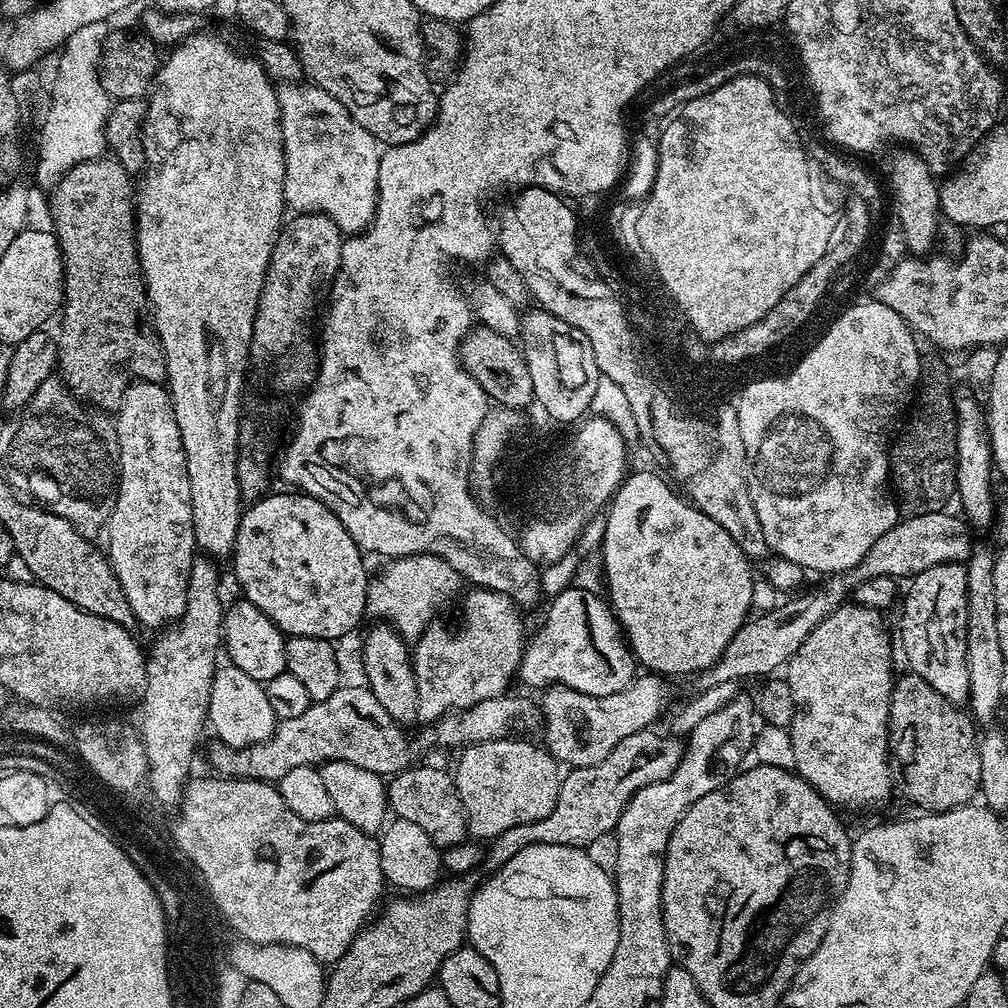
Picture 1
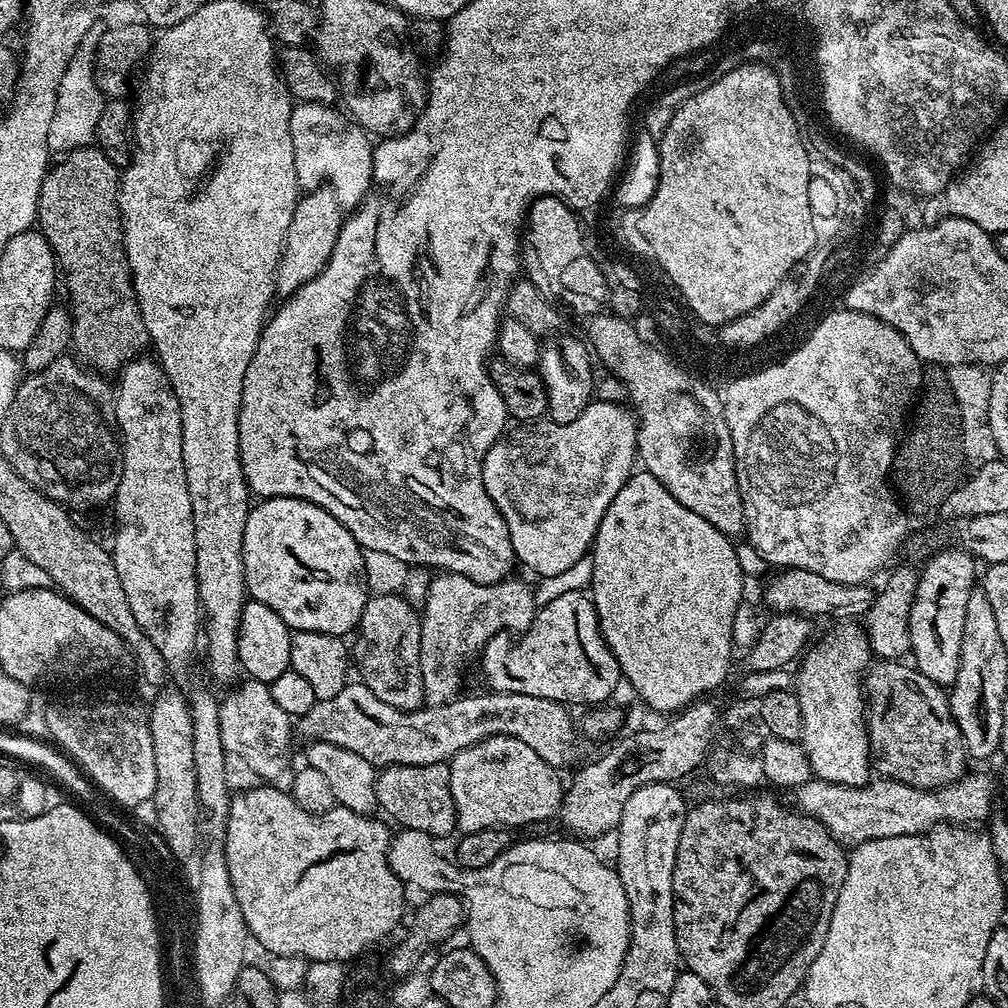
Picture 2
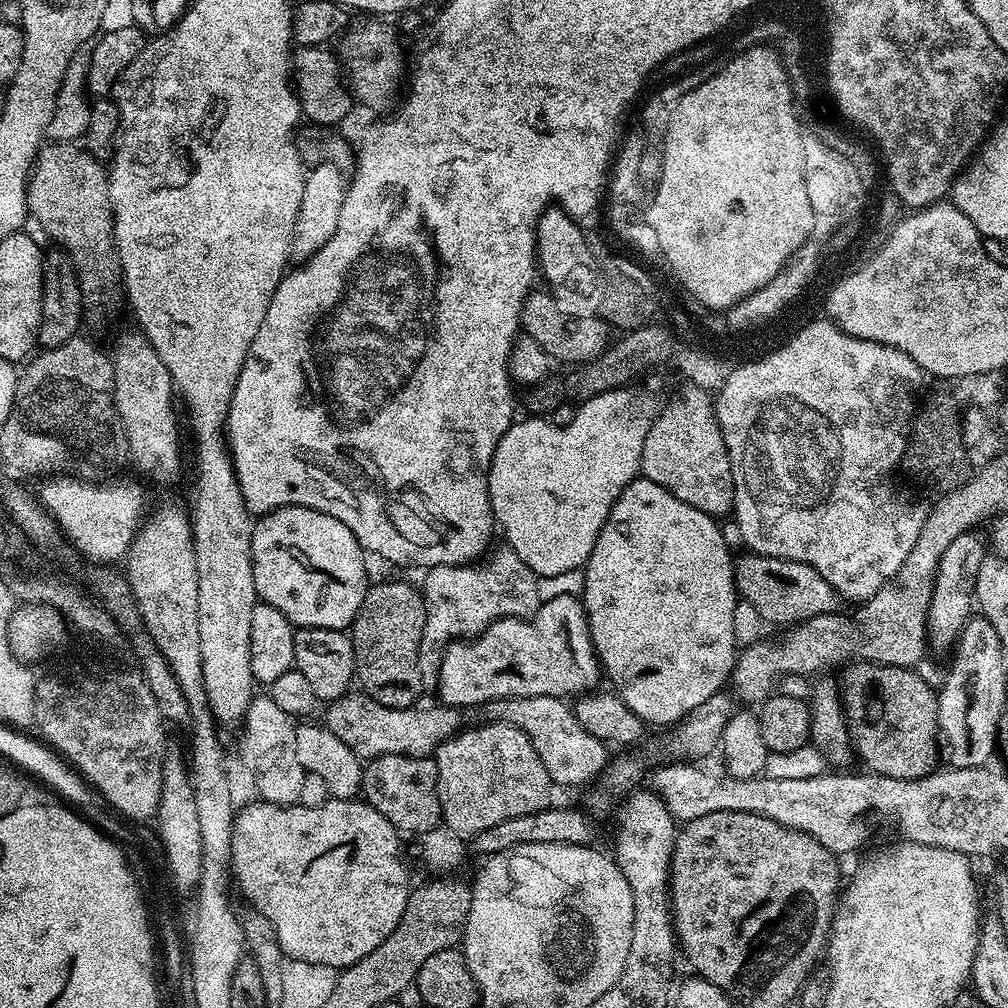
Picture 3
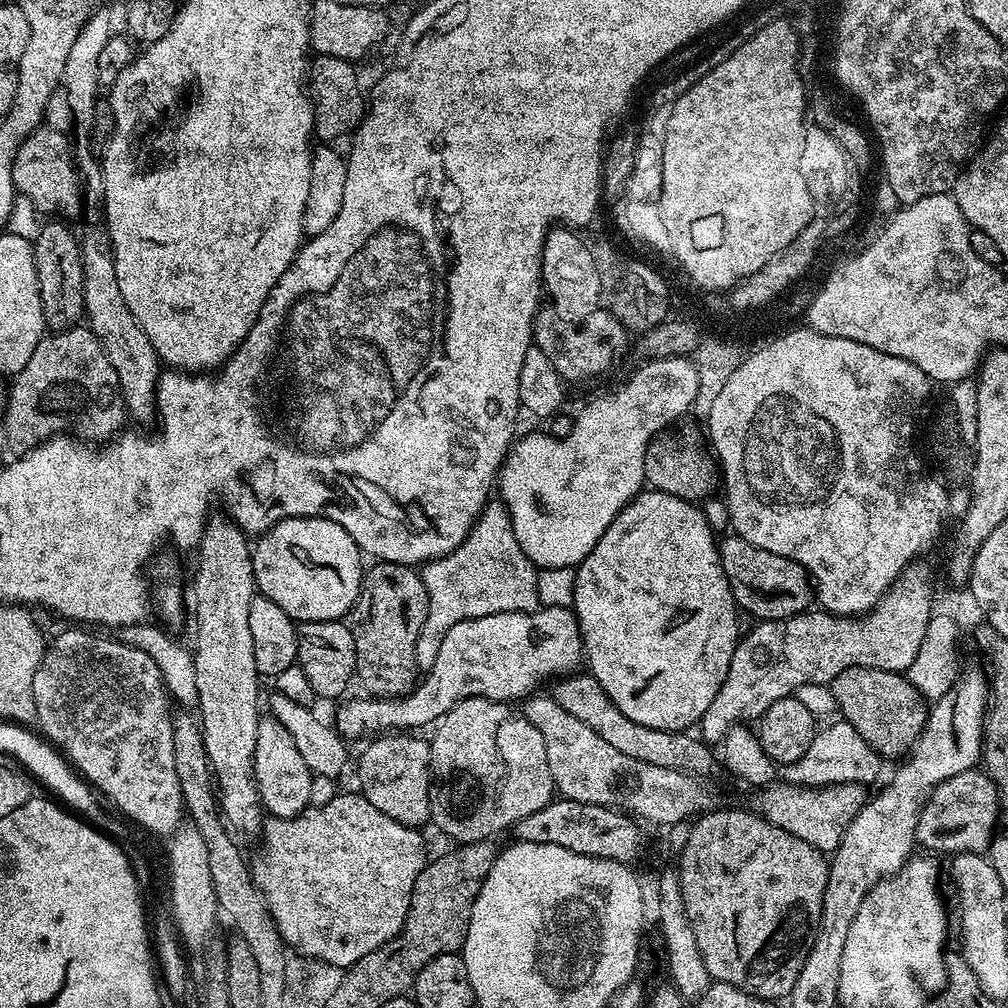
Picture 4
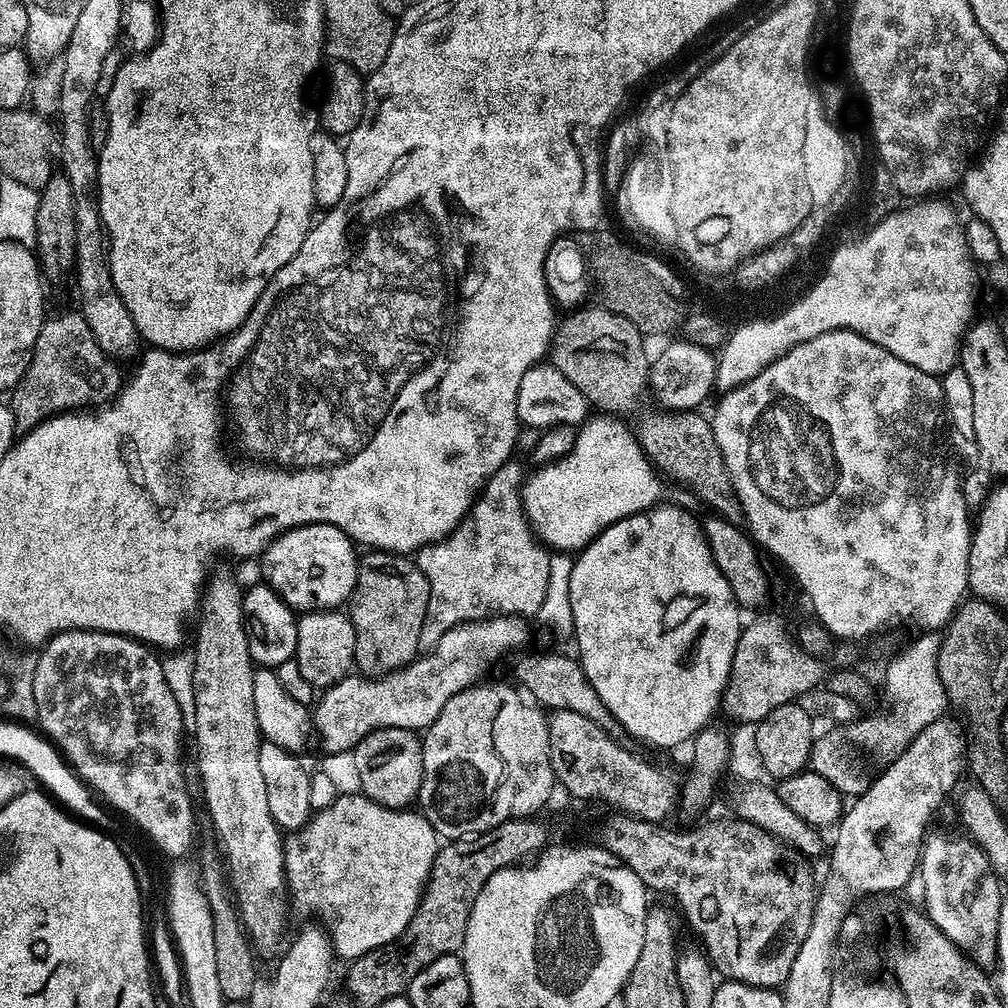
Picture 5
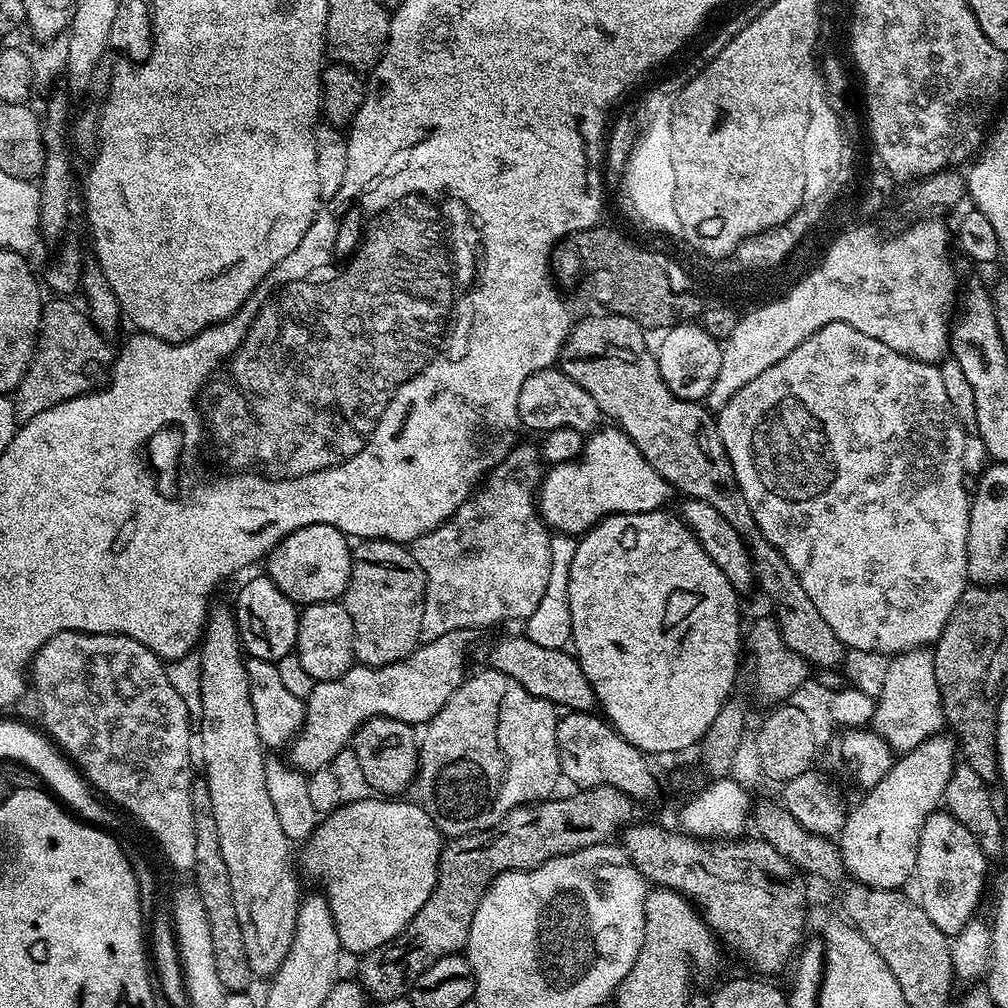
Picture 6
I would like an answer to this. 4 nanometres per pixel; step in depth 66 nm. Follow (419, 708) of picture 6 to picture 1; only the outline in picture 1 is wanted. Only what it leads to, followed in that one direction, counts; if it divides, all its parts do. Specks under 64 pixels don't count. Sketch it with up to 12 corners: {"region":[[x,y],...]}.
{"region":[[571,586],[525,643],[519,683],[591,696],[638,665],[607,599]]}

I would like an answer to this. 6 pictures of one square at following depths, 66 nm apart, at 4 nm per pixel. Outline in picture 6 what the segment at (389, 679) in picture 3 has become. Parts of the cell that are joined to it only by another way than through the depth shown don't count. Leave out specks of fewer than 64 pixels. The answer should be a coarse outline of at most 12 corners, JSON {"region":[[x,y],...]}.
{"region":[[360,540],[342,603],[365,668],[421,643],[426,578],[393,540]]}

